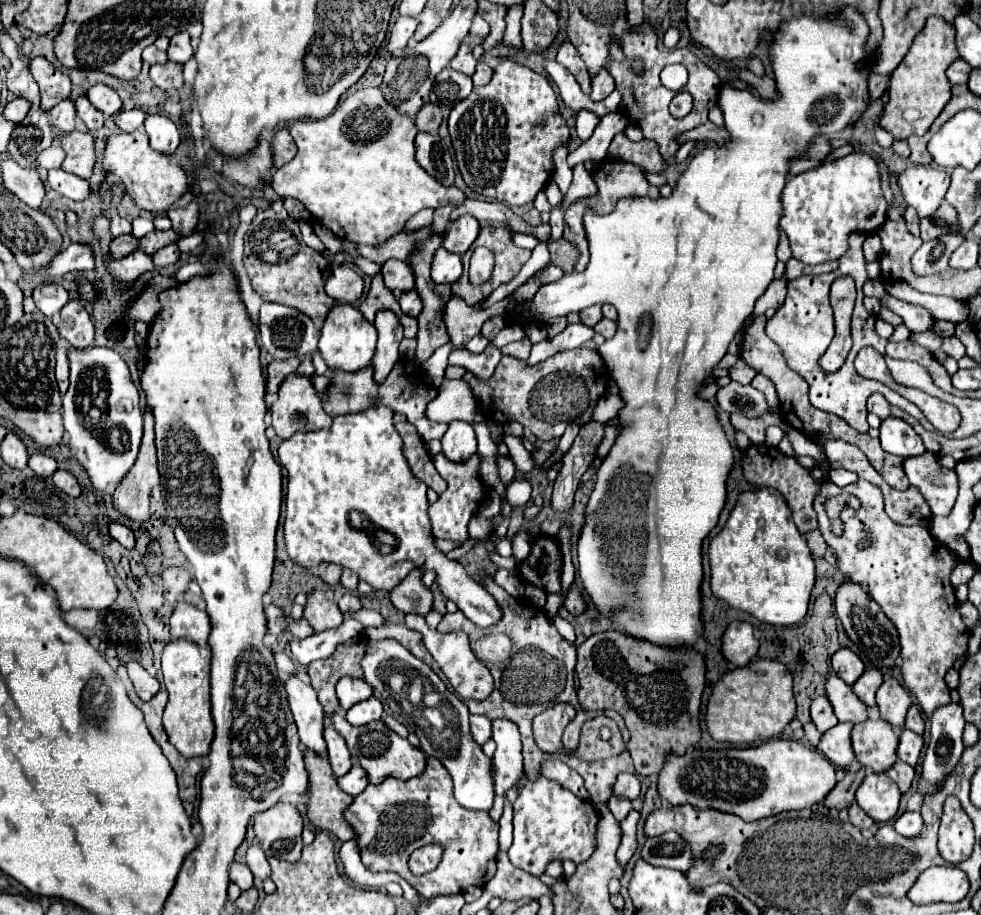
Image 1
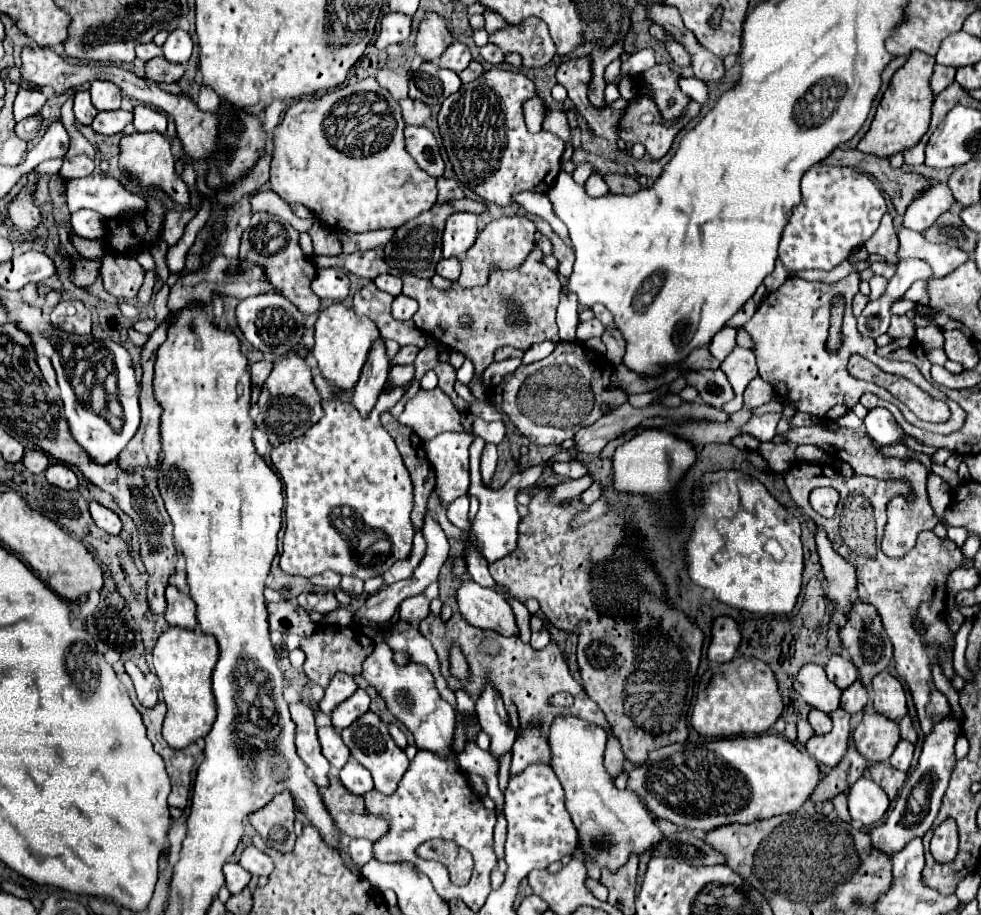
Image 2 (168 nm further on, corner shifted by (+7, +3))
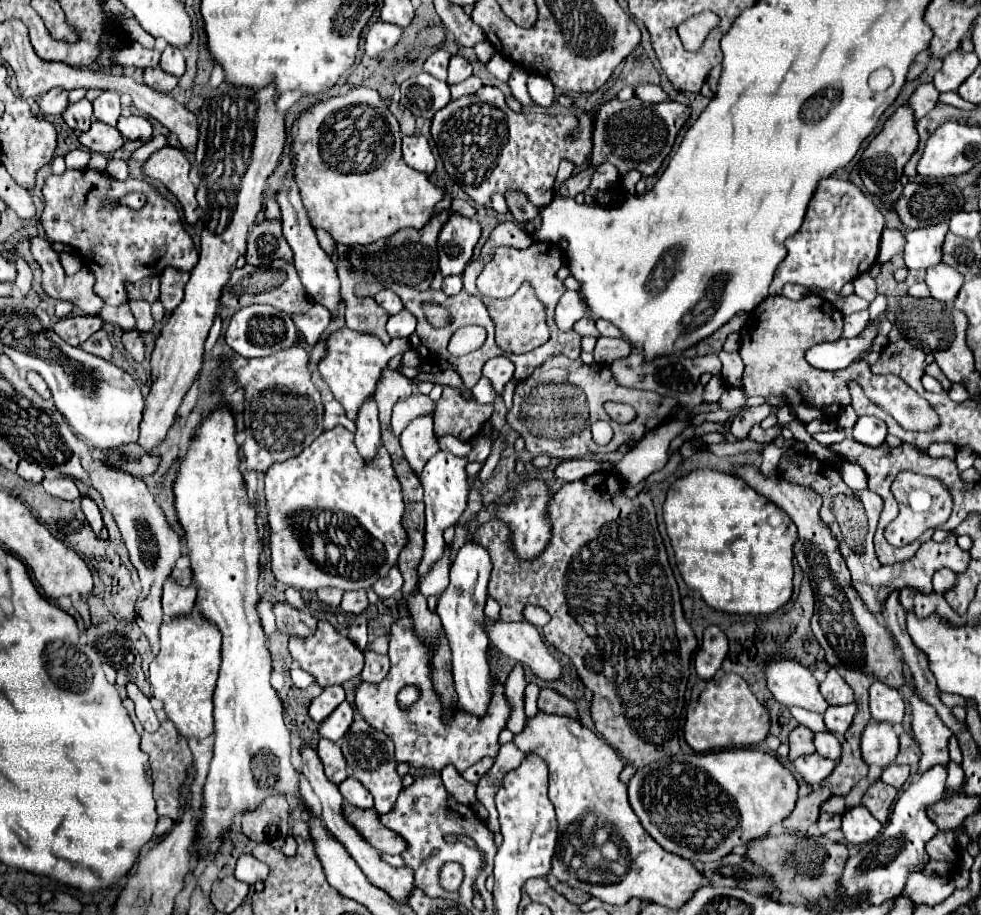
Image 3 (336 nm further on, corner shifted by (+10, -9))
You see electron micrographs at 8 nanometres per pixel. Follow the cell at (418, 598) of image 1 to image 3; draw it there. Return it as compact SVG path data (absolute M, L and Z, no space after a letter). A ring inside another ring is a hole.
M391 567L389 573L387 573L387 577L379 579L379 581L373 585L373 591L375 591L381 599L387 599L387 597L399 595L401 587L403 587L403 577L401 577L401 573L399 573L397 567Z

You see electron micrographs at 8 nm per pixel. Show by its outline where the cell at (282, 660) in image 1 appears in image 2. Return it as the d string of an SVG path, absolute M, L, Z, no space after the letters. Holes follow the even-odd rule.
M368 711L360 719L356 719L350 727L346 727L340 735L342 735L342 741L346 743L346 747L350 749L350 755L370 771L370 775L374 779L374 787L384 795L392 795L398 787L398 781L402 779L402 775L408 769L408 757L390 737L386 723L378 715Z

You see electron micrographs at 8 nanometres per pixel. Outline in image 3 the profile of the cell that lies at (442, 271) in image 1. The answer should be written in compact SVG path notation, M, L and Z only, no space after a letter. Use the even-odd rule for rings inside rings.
M461 275L445 277L445 281L443 281L443 293L445 293L445 295L457 295L461 289L463 289Z

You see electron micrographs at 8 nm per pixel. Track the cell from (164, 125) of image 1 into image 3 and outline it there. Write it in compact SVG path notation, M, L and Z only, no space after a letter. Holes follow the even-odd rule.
M139 115L119 117L117 129L119 129L119 133L125 139L131 139L131 141L135 141L135 139L149 139L153 135L151 123L145 117L139 117Z

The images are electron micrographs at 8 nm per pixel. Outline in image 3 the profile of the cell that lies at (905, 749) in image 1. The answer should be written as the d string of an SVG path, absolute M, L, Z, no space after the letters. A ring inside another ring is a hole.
M889 765L887 769L883 769L881 781L895 789L901 789L905 785L907 777L909 777L909 765Z

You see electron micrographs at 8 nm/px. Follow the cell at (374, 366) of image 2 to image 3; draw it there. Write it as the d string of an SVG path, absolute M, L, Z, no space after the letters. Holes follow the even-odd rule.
M367 401L365 409L361 409L357 417L357 433L355 433L355 445L365 459L365 463L371 463L377 455L377 449L381 447L381 431L379 431L379 419L377 419L377 403Z

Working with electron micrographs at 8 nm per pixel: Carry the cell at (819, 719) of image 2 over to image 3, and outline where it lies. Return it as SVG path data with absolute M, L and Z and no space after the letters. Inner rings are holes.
M817 733L815 735L815 747L817 747L817 753L827 757L827 759L837 761L841 757L841 743L831 733Z

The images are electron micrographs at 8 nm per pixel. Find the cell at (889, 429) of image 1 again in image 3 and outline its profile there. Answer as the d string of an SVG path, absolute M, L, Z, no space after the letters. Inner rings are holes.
M859 417L853 427L853 439L863 445L883 445L887 437L887 425L885 421L877 417Z

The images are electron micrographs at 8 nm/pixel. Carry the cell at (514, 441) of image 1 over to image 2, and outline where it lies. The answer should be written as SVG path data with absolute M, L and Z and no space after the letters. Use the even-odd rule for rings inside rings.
M474 419L474 429L476 429L476 433L488 443L488 441L492 441L494 445L500 445L502 443L502 439L506 437L506 427L504 427L504 423L502 421L494 421L494 423L486 423L484 419Z

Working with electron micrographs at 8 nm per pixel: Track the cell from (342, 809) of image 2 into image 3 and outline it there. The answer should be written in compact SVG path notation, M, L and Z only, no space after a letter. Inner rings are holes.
M345 805L345 817L377 851L401 855L407 849L405 839L401 839L399 833L383 827L377 809L357 809L353 805Z

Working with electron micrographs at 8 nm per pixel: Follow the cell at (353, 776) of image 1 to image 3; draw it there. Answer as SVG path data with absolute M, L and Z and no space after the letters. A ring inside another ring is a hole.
M347 777L341 785L341 795L345 797L347 803L361 807L361 809L371 809L373 807L373 797L369 797L369 791L355 779L355 777Z

